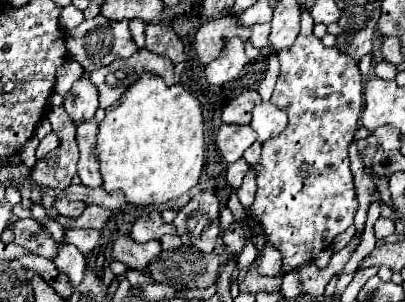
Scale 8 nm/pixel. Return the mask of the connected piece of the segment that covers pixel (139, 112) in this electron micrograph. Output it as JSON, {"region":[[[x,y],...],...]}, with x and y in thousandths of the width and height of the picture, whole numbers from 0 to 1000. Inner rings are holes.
{"region":[[[356,242],[326,288],[316,288],[316,301],[262,361],[262,394],[247,407],[242,427],[242,474],[237,474],[237,507],[242,507],[242,540],[247,540],[247,573],[257,593],[257,626],[262,632],[306,632],[311,666],[326,679],[385,679],[385,672],[410,672],[420,659],[435,659],[454,639],[464,639],[494,593],[499,553],[504,553],[504,387],[499,387],[499,354],[494,334],[444,275],[435,281],[410,281],[400,255],[380,248],[380,242]]]}

